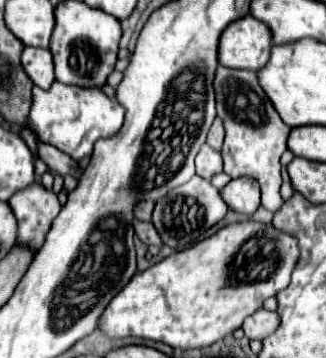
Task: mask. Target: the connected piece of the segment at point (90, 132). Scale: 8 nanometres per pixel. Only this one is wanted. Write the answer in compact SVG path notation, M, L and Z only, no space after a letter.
M54 81L48 91L40 87L34 87L32 91L28 127L34 129L40 141L58 147L78 161L92 153L92 147L100 137L110 137L122 127L124 107L116 99L108 99L98 87L86 89Z

